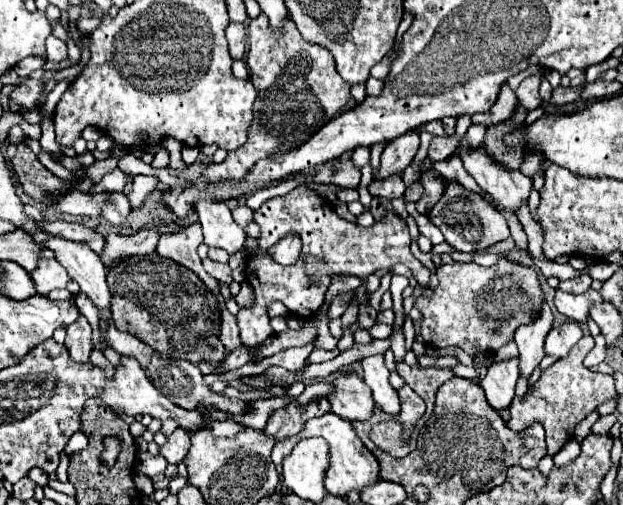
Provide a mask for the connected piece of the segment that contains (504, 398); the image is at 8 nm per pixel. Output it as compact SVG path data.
M518 358L494 362L492 366L488 366L488 372L480 380L480 386L484 388L488 404L494 410L502 410L502 408L510 406L510 402L514 398L518 374L520 374L518 372Z

